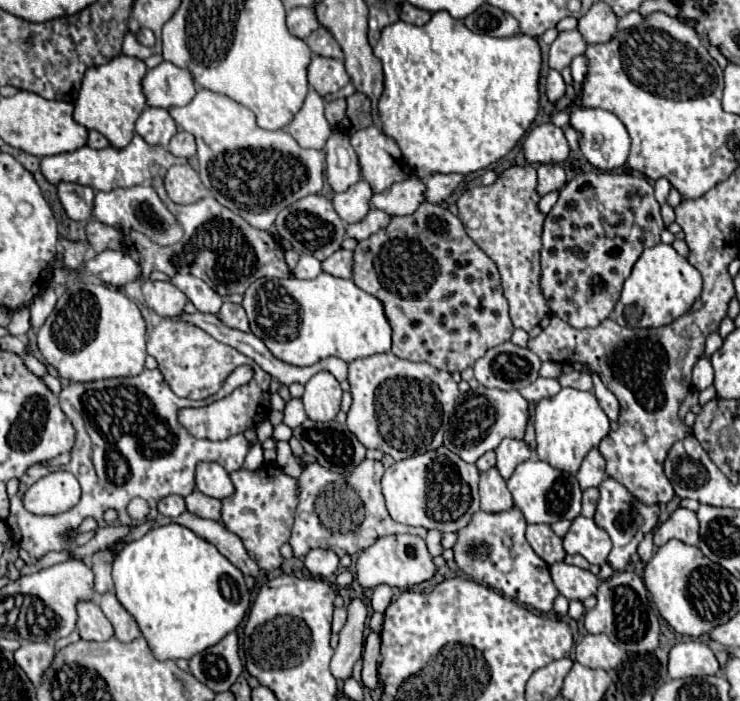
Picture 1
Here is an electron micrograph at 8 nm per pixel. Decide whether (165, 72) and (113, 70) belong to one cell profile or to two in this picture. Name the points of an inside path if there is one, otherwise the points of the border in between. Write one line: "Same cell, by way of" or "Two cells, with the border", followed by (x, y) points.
Two cells, with the border (146, 107), (146, 98), (142, 91), (141, 82), (143, 81), (143, 78), (145, 77), (145, 74), (148, 70)

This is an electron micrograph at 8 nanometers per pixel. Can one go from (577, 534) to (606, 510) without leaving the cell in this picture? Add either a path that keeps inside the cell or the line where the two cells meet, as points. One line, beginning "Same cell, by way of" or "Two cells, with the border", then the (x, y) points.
Two cells, with the border (592, 518), (595, 524), (609, 535), (610, 543), (612, 543), (606, 563)

